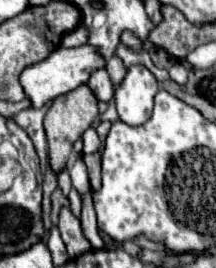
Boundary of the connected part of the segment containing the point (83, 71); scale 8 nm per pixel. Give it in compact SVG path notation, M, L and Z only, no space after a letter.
M86 43L80 47L72 47L72 49L58 47L48 59L40 61L40 65L30 65L28 69L24 69L24 73L20 75L20 83L26 91L26 97L32 101L32 107L40 109L44 103L56 99L58 95L64 95L64 93L84 85L90 79L90 75L104 65L106 65L106 61L98 53L98 47L94 47L94 45Z

